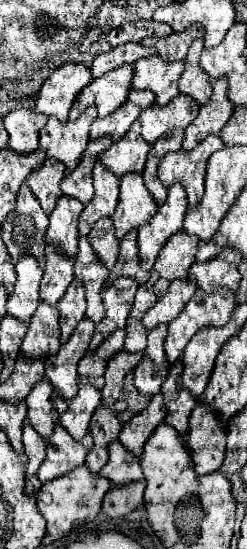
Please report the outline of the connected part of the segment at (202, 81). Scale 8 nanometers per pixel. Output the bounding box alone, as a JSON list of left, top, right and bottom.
[179,38,211,104]

